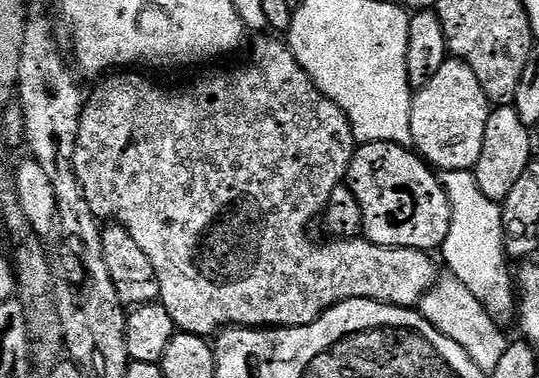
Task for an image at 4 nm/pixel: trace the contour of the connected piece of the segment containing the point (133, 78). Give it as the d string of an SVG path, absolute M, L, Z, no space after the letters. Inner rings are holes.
M259 36L255 43L251 46L251 55L247 58L247 63L244 66L235 66L232 70L219 70L216 74L207 74L204 78L196 80L192 86L183 86L180 90L166 90L163 86L158 86L151 78L146 78L146 73L143 72L115 72L110 76L104 77L103 82L96 88L92 94L83 103L83 115L81 116L81 124L77 132L77 144L75 145L75 175L81 184L81 192L85 196L85 200L89 204L89 208L93 208L95 217L100 220L110 220L112 223L121 225L125 228L125 232L129 232L129 236L133 236L133 240L137 240L139 245L144 251L145 256L149 256L149 261L153 263L153 268L157 272L157 280L159 281L159 302L169 312L169 316L173 316L176 327L184 334L201 334L204 336L215 336L220 333L224 328L238 328L241 326L249 326L252 328L278 328L281 326L308 326L313 324L313 320L317 320L323 315L323 311L332 310L337 304L348 302L354 298L361 300L373 300L374 302L383 302L387 306L401 306L404 308L418 307L419 301L423 299L423 295L427 291L435 287L437 281L437 273L435 274L435 262L430 253L426 250L410 250L409 248L401 248L400 246L378 246L372 242L364 240L362 237L357 238L341 238L338 240L326 240L327 242L319 243L311 239L311 221L318 219L323 213L325 204L329 200L329 192L333 192L333 188L344 185L347 170L351 167L351 161L357 149L357 143L353 136L353 128L349 124L349 120L345 116L345 112L337 104L333 104L333 100L329 100L329 96L325 96L317 88L310 76L305 72L305 68L301 68L301 64L297 60L297 56L293 56L290 45L282 37L271 36L275 38L263 38L267 36ZM219 218L219 234L223 238L228 238L229 241L235 242L235 258L231 254L227 254L231 250L231 246L227 242L223 242L215 250L216 262L211 266L211 278L206 278L203 275L201 267L195 263L195 257L199 254L199 245L203 242L203 237L207 234L207 229L214 224Z

